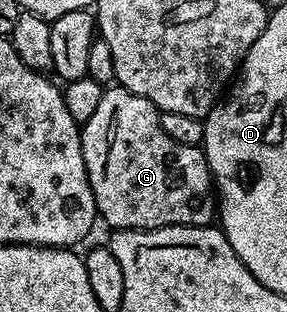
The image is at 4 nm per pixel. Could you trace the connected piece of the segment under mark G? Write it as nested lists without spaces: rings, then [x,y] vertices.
[[[123,87],[104,89],[102,103],[80,131],[82,159],[86,163],[86,175],[90,191],[94,195],[96,212],[101,222],[117,229],[161,229],[171,225],[213,224],[218,213],[218,201],[214,196],[214,182],[208,160],[200,145],[174,143],[166,131],[162,131],[161,110],[150,99]]]

